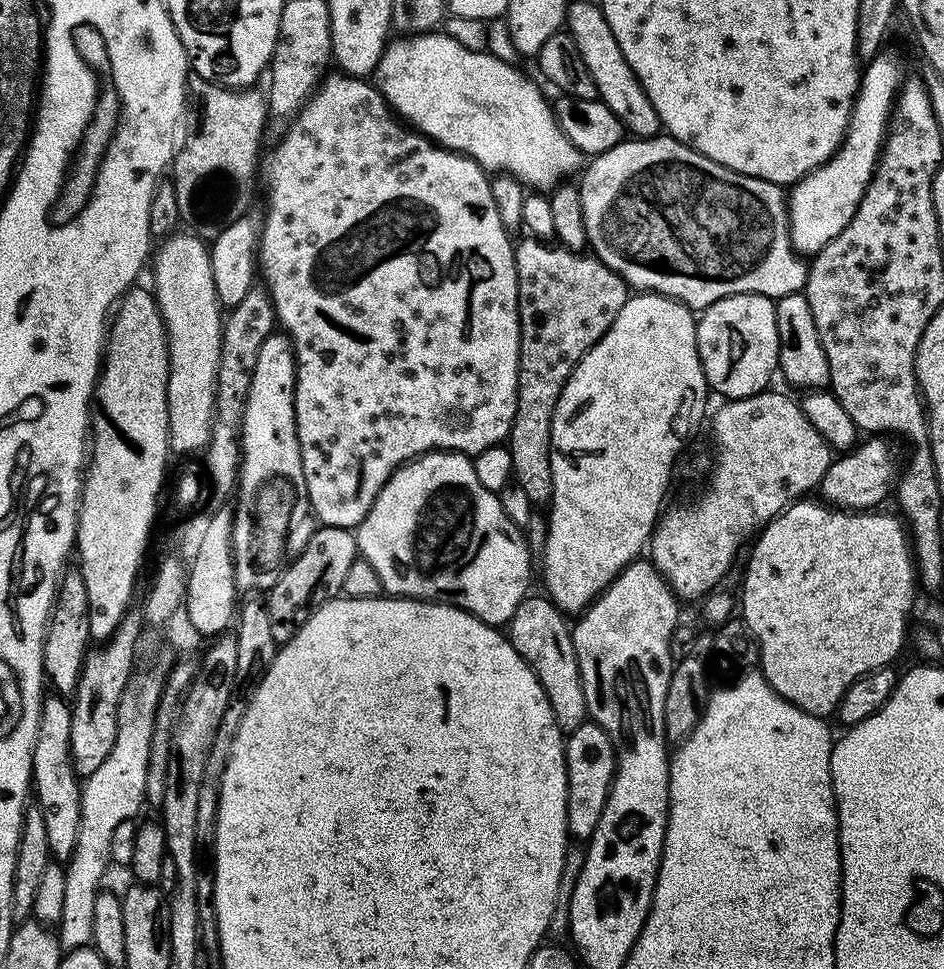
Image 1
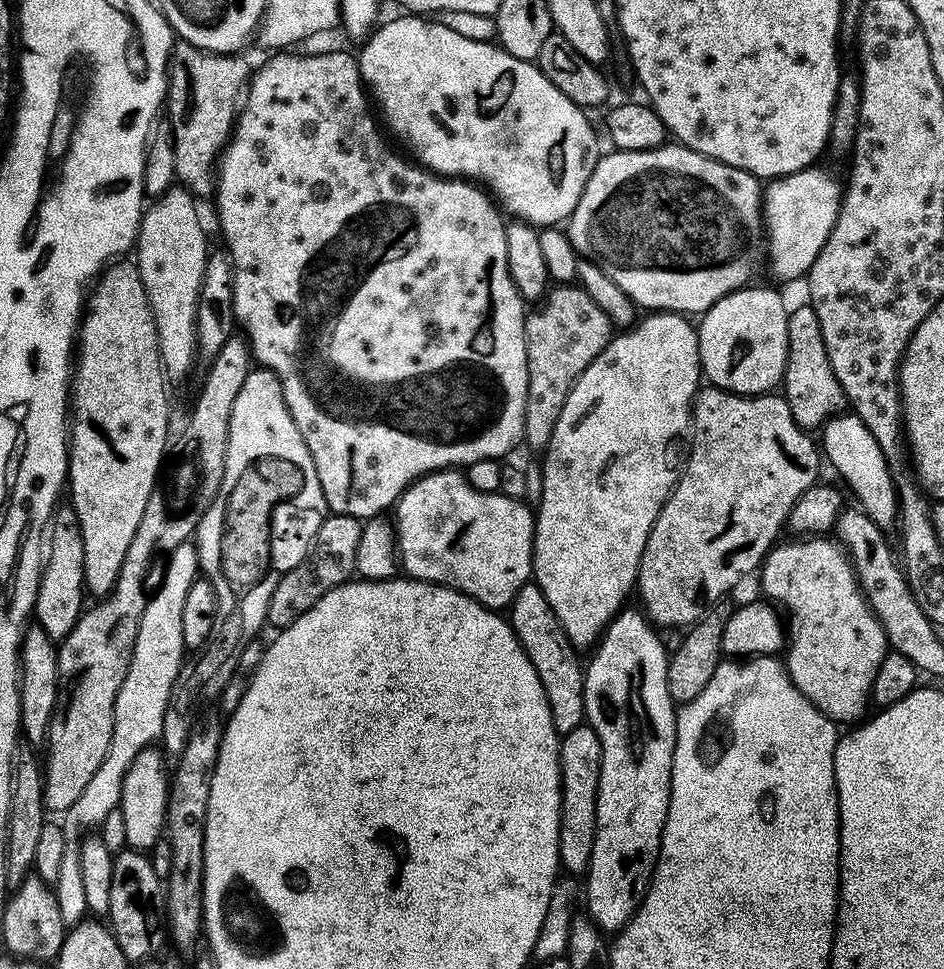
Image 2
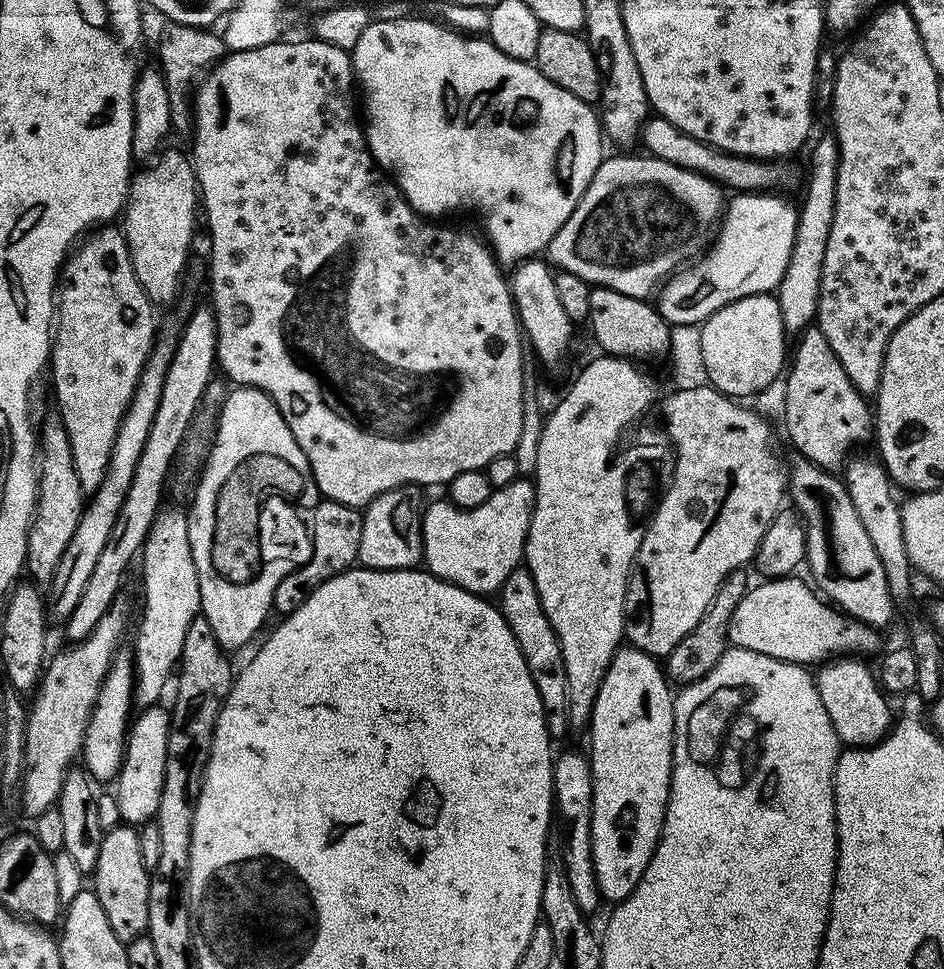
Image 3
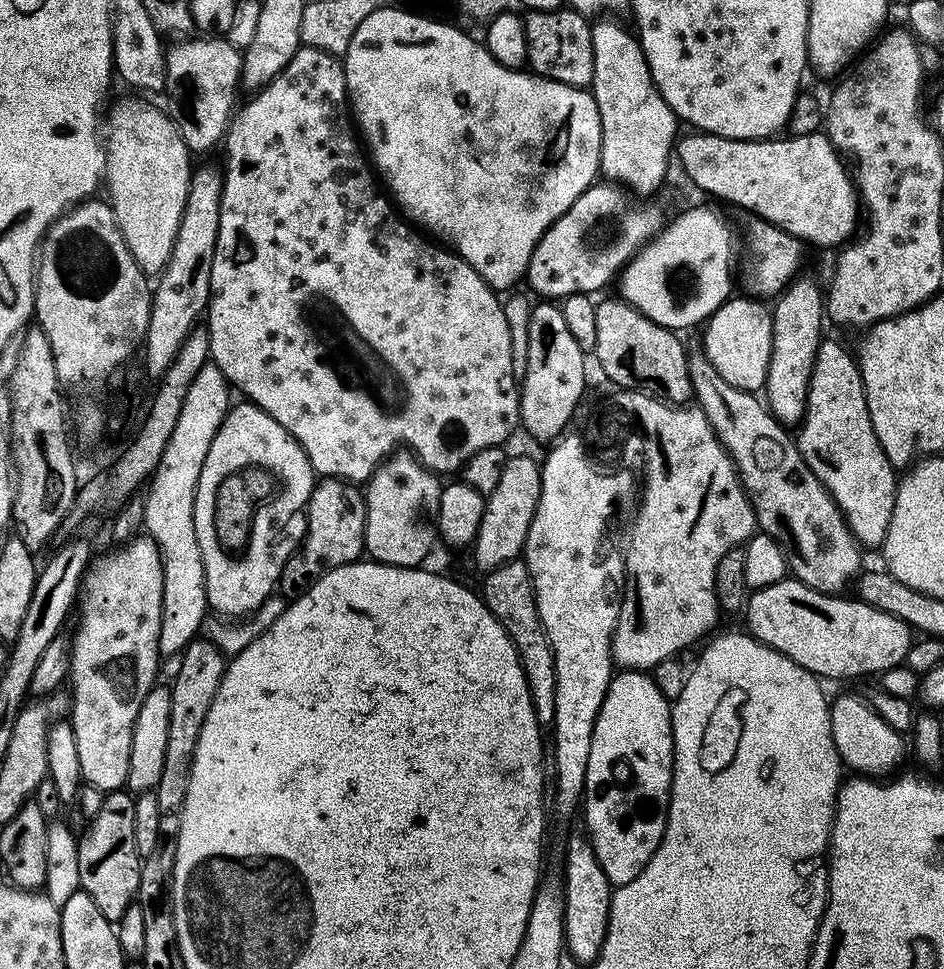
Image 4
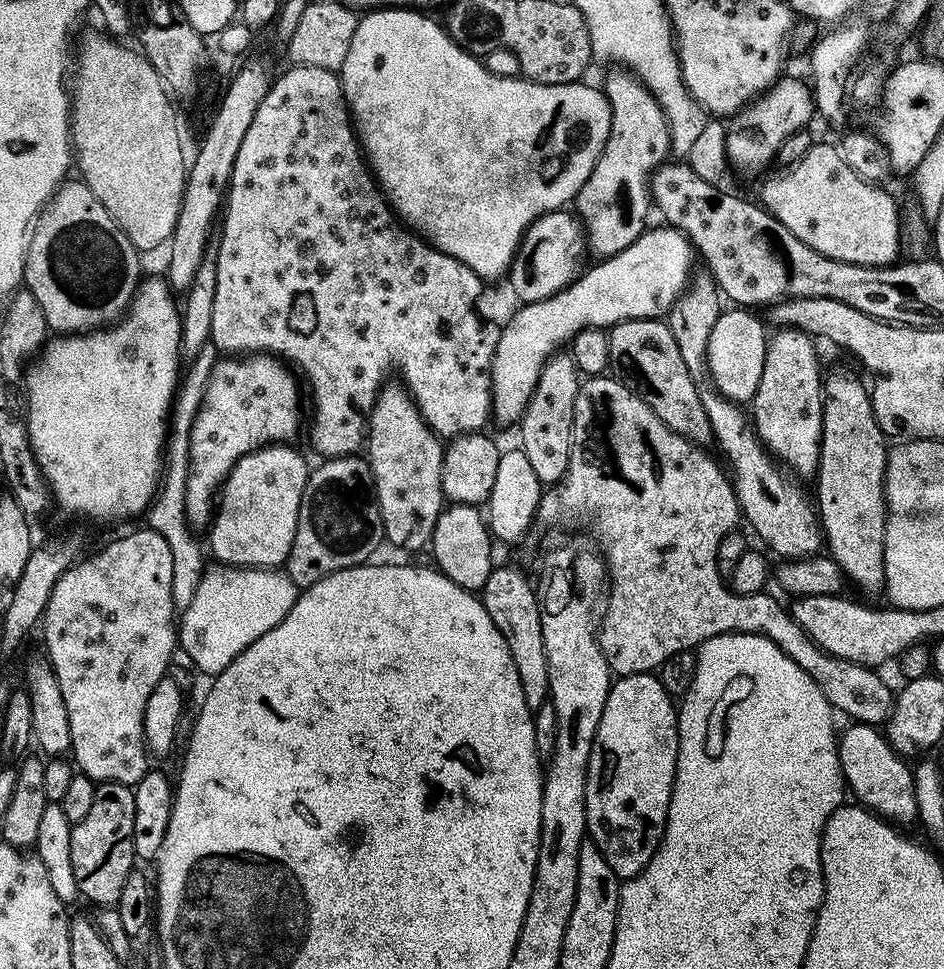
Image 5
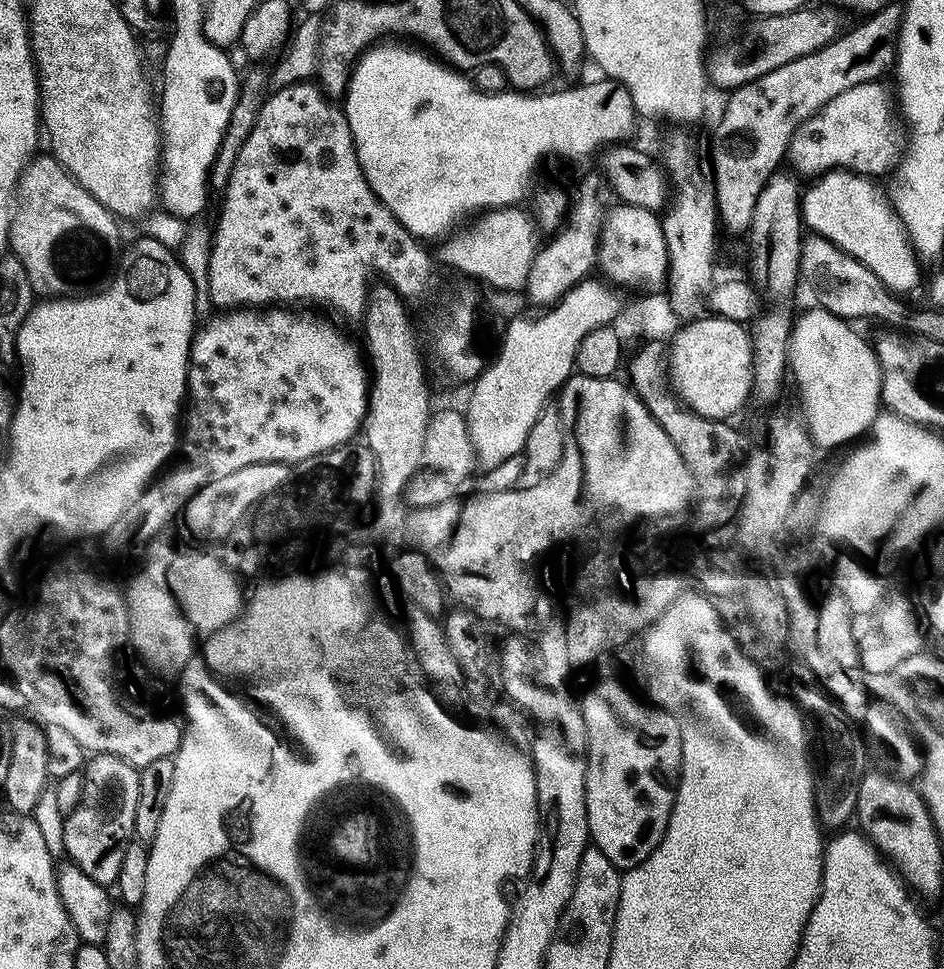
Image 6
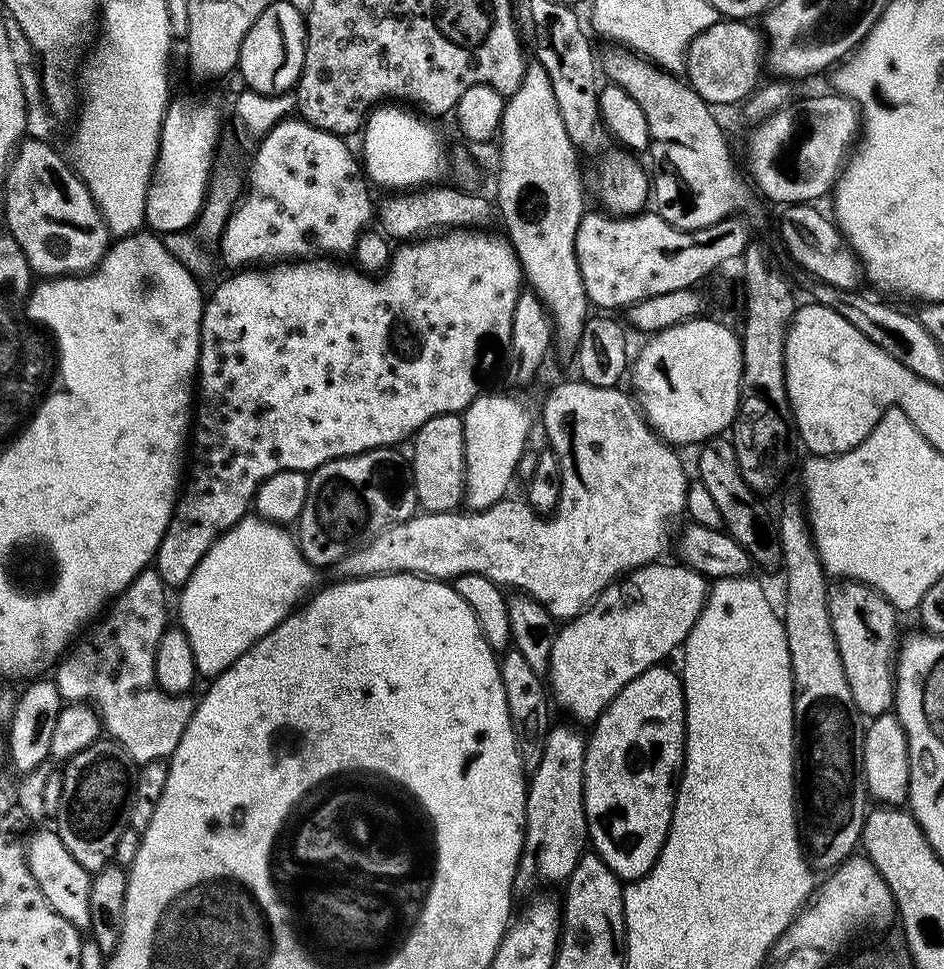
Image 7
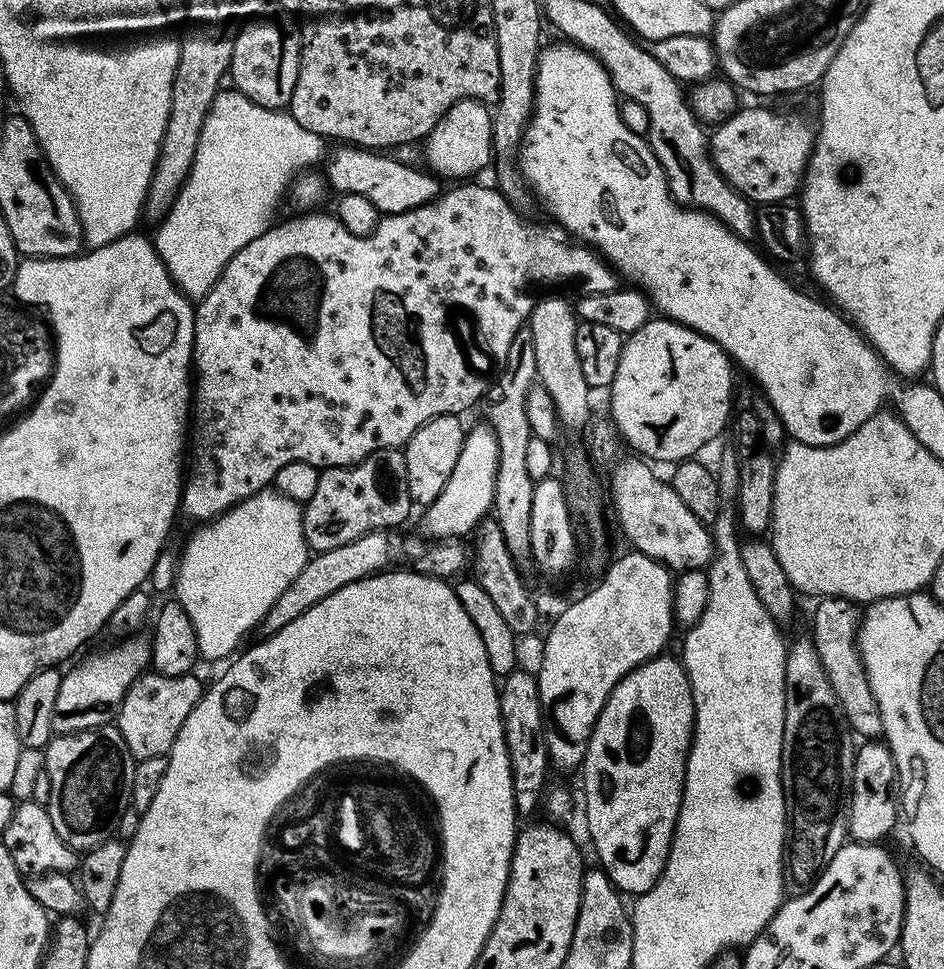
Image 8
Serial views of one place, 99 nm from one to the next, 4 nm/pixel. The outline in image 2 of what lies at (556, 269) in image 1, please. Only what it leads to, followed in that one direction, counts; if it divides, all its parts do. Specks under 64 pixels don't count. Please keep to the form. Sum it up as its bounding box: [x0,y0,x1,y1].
[523,284,614,449]

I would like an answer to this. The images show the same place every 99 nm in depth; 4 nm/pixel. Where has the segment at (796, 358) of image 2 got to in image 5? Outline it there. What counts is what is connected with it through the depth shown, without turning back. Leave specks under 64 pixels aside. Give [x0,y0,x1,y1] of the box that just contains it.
[814,372,890,593]

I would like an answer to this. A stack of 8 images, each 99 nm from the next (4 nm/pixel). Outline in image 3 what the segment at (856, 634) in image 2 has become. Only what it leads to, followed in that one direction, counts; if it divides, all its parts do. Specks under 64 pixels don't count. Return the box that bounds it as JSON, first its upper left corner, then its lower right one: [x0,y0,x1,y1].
[814,658,894,748]

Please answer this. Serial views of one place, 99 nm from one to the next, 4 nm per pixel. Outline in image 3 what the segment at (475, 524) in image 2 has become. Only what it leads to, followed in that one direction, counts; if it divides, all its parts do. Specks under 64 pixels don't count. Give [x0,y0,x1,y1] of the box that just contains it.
[422,478,536,597]

